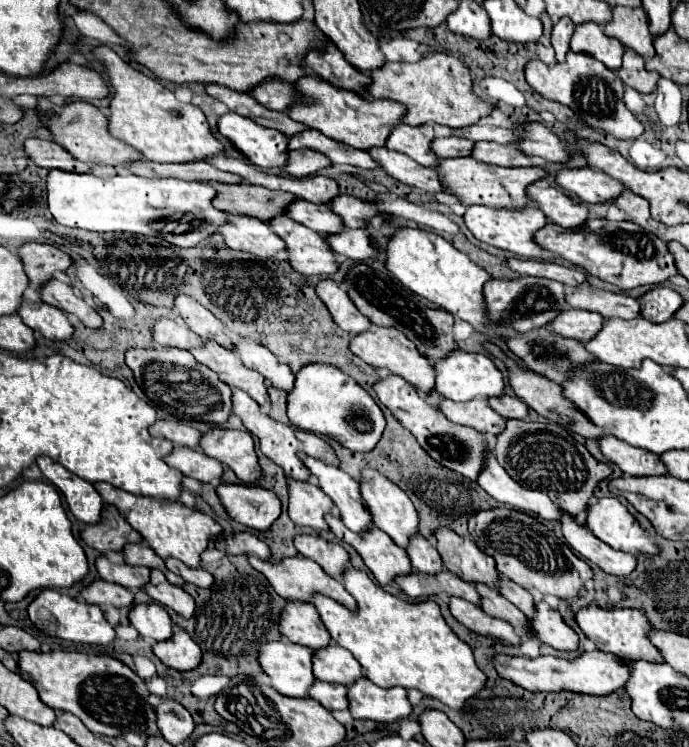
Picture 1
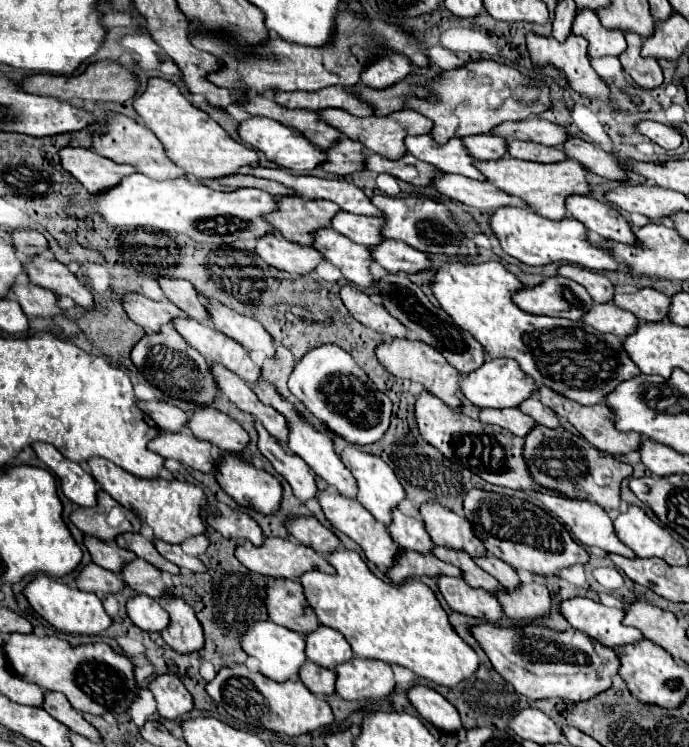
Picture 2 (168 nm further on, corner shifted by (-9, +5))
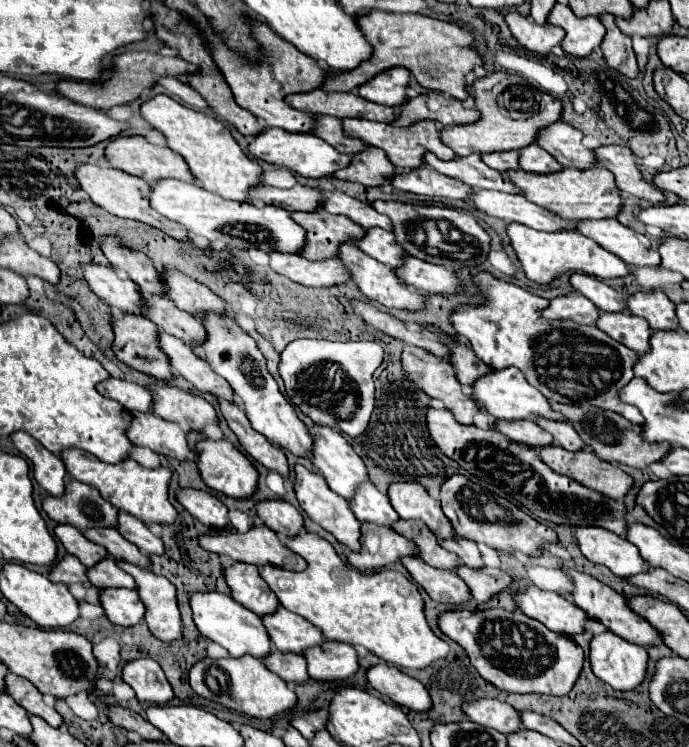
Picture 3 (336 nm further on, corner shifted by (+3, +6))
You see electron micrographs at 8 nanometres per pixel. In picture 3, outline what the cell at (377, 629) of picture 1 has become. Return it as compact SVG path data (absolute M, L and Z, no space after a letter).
M300 532L296 536L286 538L284 544L292 552L300 554L308 562L308 568L302 572L290 572L290 570L266 564L266 566L262 566L260 576L270 586L270 590L276 594L280 606L304 616L324 634L324 638L364 646L378 658L386 660L394 666L400 666L400 668L426 668L430 662L450 654L450 646L430 630L430 626L424 618L424 602L422 602L422 596L420 596L416 584L412 580L408 580L404 574L400 574L396 570L360 572L360 570L348 566L346 562L342 562L340 556L336 554L336 550L330 546L330 542L326 542L322 536L318 536L314 532Z

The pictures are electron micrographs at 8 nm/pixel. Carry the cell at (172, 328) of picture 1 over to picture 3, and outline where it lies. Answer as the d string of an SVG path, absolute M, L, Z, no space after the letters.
M82 264L82 272L92 292L112 310L120 314L140 314L142 296L130 278L120 276L112 266L100 264Z

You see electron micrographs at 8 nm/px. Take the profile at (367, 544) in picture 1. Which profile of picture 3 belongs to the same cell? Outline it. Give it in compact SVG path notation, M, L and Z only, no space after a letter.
M302 464L294 466L294 492L298 498L300 508L306 512L306 516L310 520L314 520L316 524L320 524L324 530L328 530L330 534L334 534L334 538L338 542L342 542L346 548L350 550L358 550L360 548L360 522L358 518L350 512L350 506L346 504L346 500L342 496L336 496L336 492L332 492L326 484L326 480L322 476L318 476L316 472L306 470Z

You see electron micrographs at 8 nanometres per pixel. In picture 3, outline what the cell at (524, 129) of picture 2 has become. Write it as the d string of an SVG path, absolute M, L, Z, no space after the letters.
M554 122L538 134L538 144L550 152L564 168L588 170L596 166L596 154L582 146L584 134L570 124Z

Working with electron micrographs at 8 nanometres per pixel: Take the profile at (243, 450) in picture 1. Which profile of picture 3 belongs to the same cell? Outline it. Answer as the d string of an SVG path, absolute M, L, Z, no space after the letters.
M150 382L148 390L154 394L152 412L164 420L176 422L196 432L202 432L206 424L218 422L214 406L200 396L184 392L166 382Z

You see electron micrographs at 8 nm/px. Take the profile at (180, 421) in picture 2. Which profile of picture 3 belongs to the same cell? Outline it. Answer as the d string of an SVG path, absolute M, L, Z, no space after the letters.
M108 378L98 384L98 392L106 398L120 402L126 410L140 410L140 412L152 410L152 394L144 386L130 384L118 378Z

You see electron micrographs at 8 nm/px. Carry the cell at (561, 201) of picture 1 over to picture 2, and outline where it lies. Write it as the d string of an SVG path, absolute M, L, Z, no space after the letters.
M570 195L566 201L570 217L578 219L586 229L598 233L604 239L634 243L634 235L620 211L608 203L600 203L588 195Z

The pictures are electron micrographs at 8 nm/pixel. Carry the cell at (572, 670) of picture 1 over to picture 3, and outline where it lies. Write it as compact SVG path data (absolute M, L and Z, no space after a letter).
M502 608L478 612L446 610L438 616L438 628L466 650L470 664L486 682L504 692L564 696L572 690L584 664L584 652L572 638L548 630L542 622L522 612L508 612Z

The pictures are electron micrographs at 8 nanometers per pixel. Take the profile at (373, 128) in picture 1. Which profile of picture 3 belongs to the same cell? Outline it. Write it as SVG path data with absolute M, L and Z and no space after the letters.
M348 118L344 120L344 132L350 134L350 136L356 136L360 140L364 140L366 144L370 146L376 146L376 148L382 148L386 152L386 156L390 158L390 162L396 166L396 168L420 168L424 166L424 152L432 152L436 154L440 160L454 160L456 154L452 152L452 148L448 148L442 140L440 140L440 126L436 126L434 122L430 120L422 120L422 122L416 122L414 126L408 126L408 128L398 128L398 126L392 126L392 124L382 124L382 122L370 122L370 120L354 120L354 118Z

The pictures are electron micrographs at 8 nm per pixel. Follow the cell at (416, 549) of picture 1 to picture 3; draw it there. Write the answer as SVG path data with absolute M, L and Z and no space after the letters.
M364 482L356 486L356 492L352 500L348 500L350 510L360 522L374 522L380 526L392 526L398 520L398 514L394 512L388 496L372 482Z

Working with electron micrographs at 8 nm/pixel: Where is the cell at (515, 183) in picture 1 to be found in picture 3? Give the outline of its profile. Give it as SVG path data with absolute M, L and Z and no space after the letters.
M564 168L562 172L556 174L524 174L524 170L512 170L508 172L510 180L520 186L520 190L524 192L524 196L562 216L568 220L602 220L602 218L616 218L620 208L622 208L622 192L618 190L612 172L604 170L604 168L590 168L590 170L576 170L576 168Z

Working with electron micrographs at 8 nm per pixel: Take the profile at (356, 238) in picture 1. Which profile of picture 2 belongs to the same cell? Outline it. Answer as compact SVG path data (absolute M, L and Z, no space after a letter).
M382 239L380 245L368 249L372 253L372 261L380 263L390 273L398 273L398 271L416 273L416 271L430 269L428 259L422 251L394 239Z

